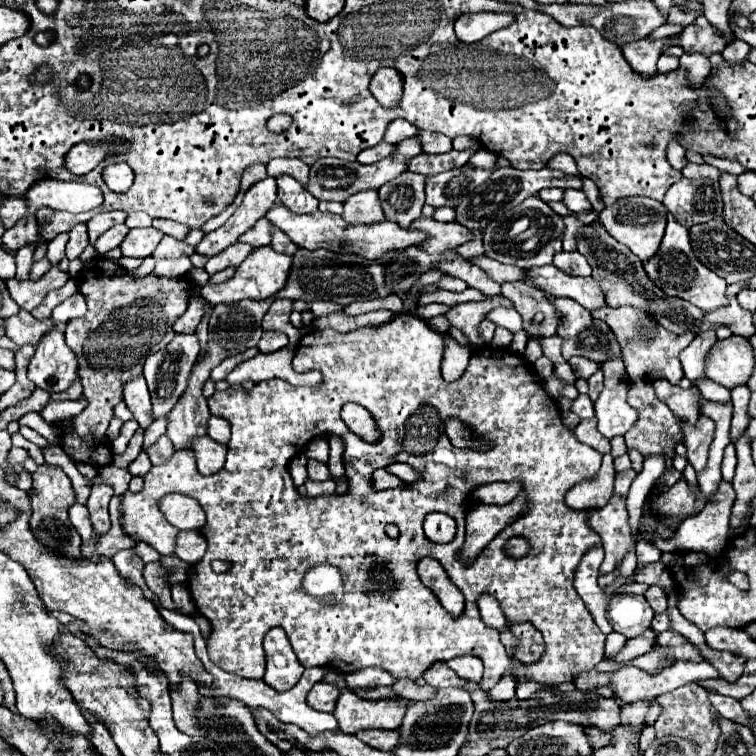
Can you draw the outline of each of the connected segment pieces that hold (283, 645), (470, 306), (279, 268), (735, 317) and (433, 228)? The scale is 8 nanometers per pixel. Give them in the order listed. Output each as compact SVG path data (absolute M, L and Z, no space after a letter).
M272 628L266 634L264 652L266 652L264 682L268 682L274 690L290 690L300 680L304 666L298 664L298 658L282 628Z
M494 296L494 298L484 298L480 302L458 304L446 316L452 326L462 330L462 334L468 338L468 344L472 348L478 348L484 344L484 340L480 340L480 332L476 332L476 328L480 328L480 320L484 320L488 316L488 312L492 312L498 306L512 308L514 304L504 296Z
M270 246L264 248L256 248L236 270L234 278L222 284L206 284L200 290L200 296L204 300L208 300L212 306L216 304L232 304L244 298L250 300L264 300L264 298L272 298L276 292L280 292L280 288L284 288L286 280L288 280L288 272L292 266L292 256L288 254L280 254L276 250L272 250Z
M744 282L728 286L728 308L718 308L716 312L706 312L698 324L701 331L716 330L719 326L728 326L732 330L732 334L738 334L744 338L754 334L752 312L744 310L736 300L736 294L740 292L742 286L744 286Z
M418 218L410 226L410 230L422 230L428 234L428 240L420 246L428 254L440 254L446 250L454 250L474 238L474 234L468 228L460 226L458 222L444 224L444 222L436 222L432 218Z

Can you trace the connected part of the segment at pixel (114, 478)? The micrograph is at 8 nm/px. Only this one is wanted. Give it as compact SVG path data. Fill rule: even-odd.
M108 464L108 468L100 468L98 474L102 476L102 480L104 480L106 484L110 484L110 486L114 488L114 494L118 494L118 496L122 496L122 494L128 490L128 484L130 484L130 480L132 480L132 476L130 476L128 470L116 468L116 466L112 466L112 464Z

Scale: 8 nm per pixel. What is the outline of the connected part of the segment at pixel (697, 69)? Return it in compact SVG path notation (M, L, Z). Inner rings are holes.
M684 53L679 58L679 65L688 70L690 82L694 82L694 84L702 82L712 70L709 58L706 58L700 53Z

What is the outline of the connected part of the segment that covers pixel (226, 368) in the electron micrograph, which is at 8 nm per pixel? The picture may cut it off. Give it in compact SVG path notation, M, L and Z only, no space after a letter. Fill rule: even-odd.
M250 348L250 350L246 350L246 352L240 352L240 354L234 354L234 356L230 356L230 358L226 358L224 362L220 362L214 370L212 370L212 380L214 382L218 382L218 380L224 380L226 376L228 376L228 372L236 366L236 364L242 364L244 360L248 360L248 358L252 358L252 356L256 356L258 354L258 350L256 348Z

